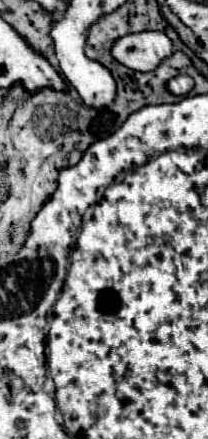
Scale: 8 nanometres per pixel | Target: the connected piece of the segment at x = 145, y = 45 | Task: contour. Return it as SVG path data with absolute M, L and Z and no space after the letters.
M138 32L128 34L112 46L112 56L138 72L152 72L162 60L172 56L174 44L164 32Z

